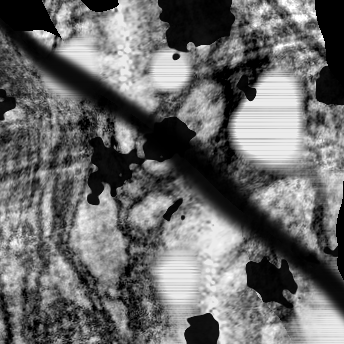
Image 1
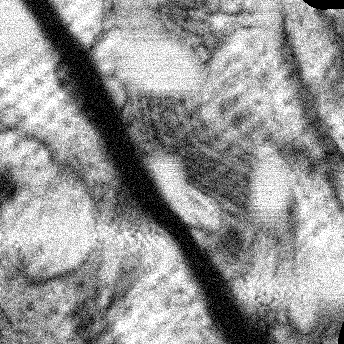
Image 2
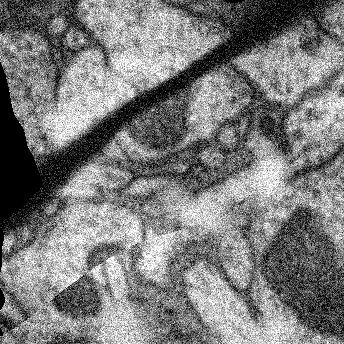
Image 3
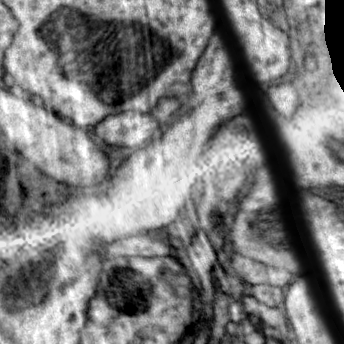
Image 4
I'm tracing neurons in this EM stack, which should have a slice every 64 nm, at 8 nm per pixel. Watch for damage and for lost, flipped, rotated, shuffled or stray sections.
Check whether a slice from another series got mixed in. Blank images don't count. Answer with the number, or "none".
1

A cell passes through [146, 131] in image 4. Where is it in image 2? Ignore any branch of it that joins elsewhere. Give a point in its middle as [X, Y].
[222, 257]

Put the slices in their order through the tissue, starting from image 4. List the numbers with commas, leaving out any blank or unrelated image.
4, 3, 2

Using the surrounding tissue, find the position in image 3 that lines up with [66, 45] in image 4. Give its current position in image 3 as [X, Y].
[335, 316]

